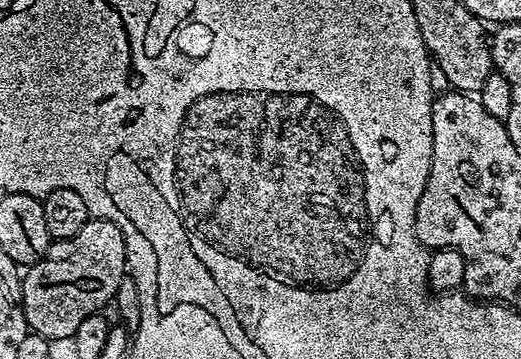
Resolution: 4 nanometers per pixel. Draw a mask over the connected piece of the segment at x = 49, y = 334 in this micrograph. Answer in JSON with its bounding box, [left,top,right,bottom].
[22,217,128,340]

